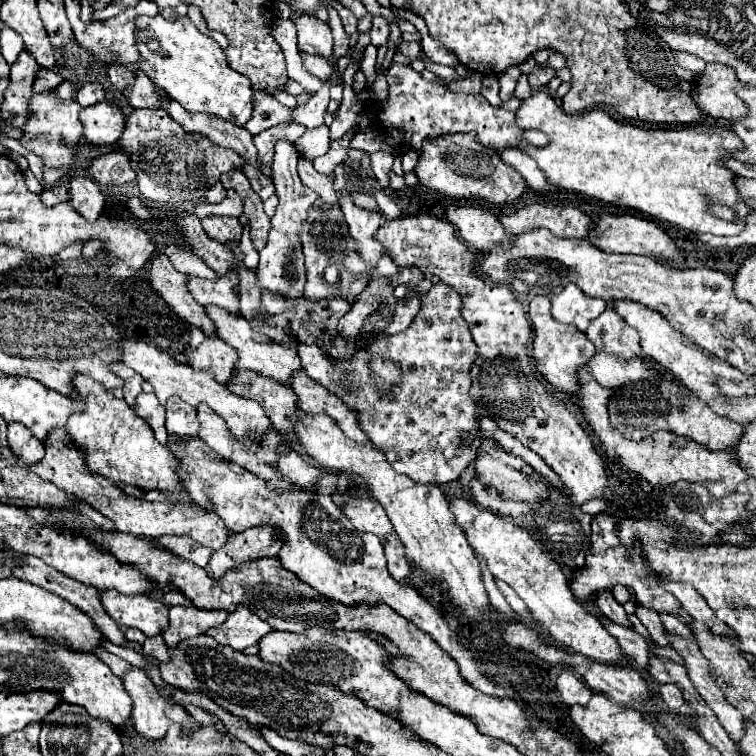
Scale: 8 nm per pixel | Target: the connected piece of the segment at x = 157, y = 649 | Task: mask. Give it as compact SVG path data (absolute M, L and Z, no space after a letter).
M162 636L148 638L148 640L144 642L144 646L142 646L142 652L144 652L146 656L154 656L154 658L160 660L160 662L166 662L166 660L170 658L170 656L168 656L168 646L164 644Z

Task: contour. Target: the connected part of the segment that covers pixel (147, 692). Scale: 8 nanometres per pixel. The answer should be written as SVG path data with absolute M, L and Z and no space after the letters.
M132 668L130 672L126 672L124 686L126 686L126 692L130 694L130 698L134 700L134 708L132 708L132 724L134 724L134 730L136 730L138 734L146 736L148 740L162 740L162 738L166 736L168 728L170 728L174 722L180 724L182 734L188 734L188 732L192 732L192 730L198 726L198 722L196 722L182 706L176 706L176 704L172 704L172 702L168 702L168 700L164 700L164 698L160 696L160 692L156 690L156 686L152 686L152 682L150 682L150 678L146 676L144 670Z

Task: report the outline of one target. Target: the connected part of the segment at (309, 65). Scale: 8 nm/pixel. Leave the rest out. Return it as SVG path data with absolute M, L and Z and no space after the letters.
M302 54L302 60L304 60L304 66L310 74L314 74L316 78L320 78L322 82L326 82L330 78L330 74L334 74L334 68L332 68L332 62L328 62L326 58L320 58L320 56L310 56L310 54Z

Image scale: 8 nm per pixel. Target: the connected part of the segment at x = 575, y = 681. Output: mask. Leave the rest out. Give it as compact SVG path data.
M564 670L558 676L558 690L560 690L566 706L586 704L592 698L592 690L580 678L576 678L570 670Z

